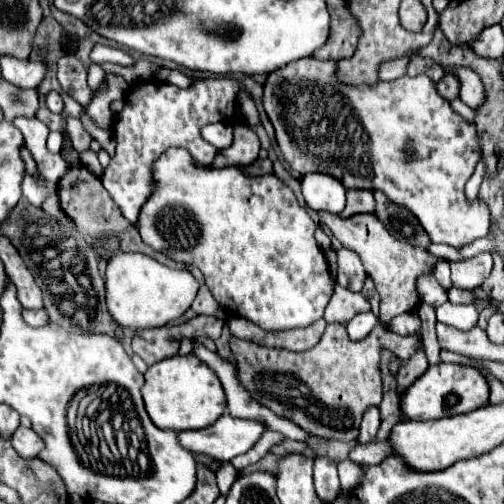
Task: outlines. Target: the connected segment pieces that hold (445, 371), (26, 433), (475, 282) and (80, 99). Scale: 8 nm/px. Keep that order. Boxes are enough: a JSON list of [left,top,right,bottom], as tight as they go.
[[401,363,489,419],[11,427,43,459],[451,253,493,289],[57,55,93,109]]

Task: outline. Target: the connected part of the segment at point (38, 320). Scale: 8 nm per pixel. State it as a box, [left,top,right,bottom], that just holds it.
[23,309,49,327]

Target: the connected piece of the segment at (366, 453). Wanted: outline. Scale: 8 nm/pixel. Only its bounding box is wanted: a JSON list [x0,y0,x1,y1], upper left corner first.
[349,441,391,465]

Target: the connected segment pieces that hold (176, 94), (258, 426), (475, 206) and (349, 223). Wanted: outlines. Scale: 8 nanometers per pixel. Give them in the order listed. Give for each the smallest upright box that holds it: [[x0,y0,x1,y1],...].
[[101,79,241,223],[179,411,267,461],[263,57,491,249],[319,213,439,327]]

